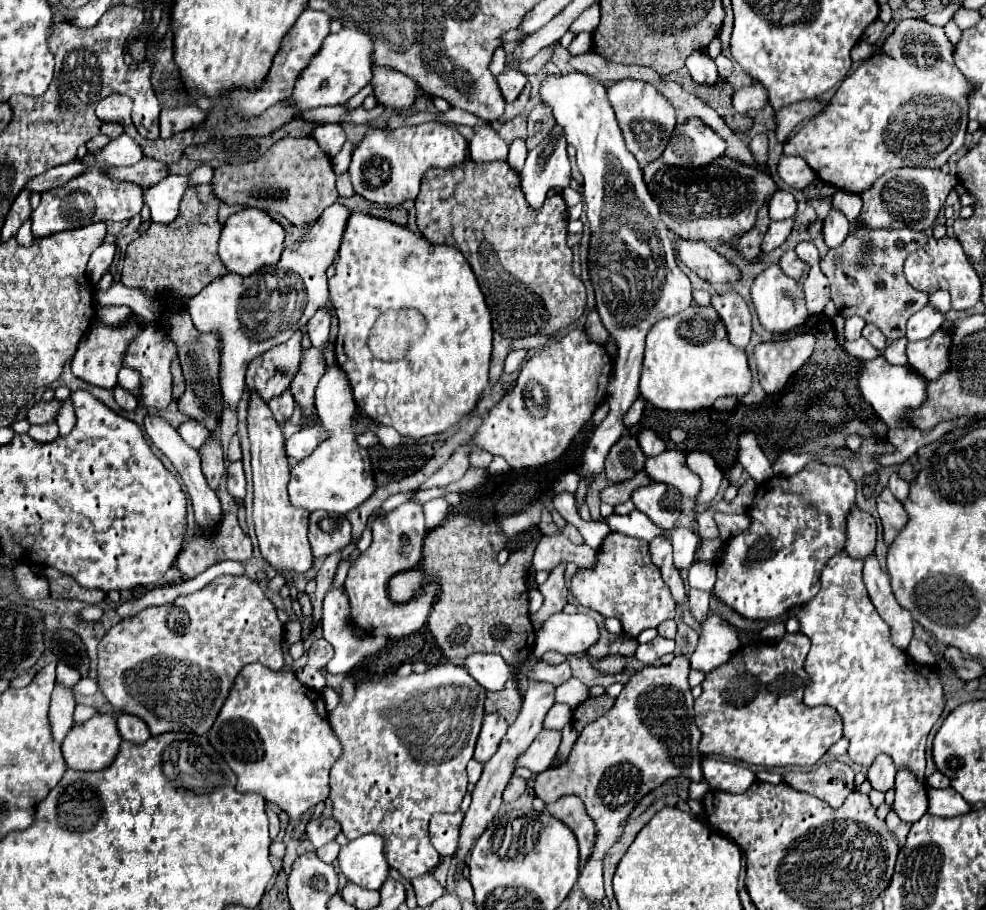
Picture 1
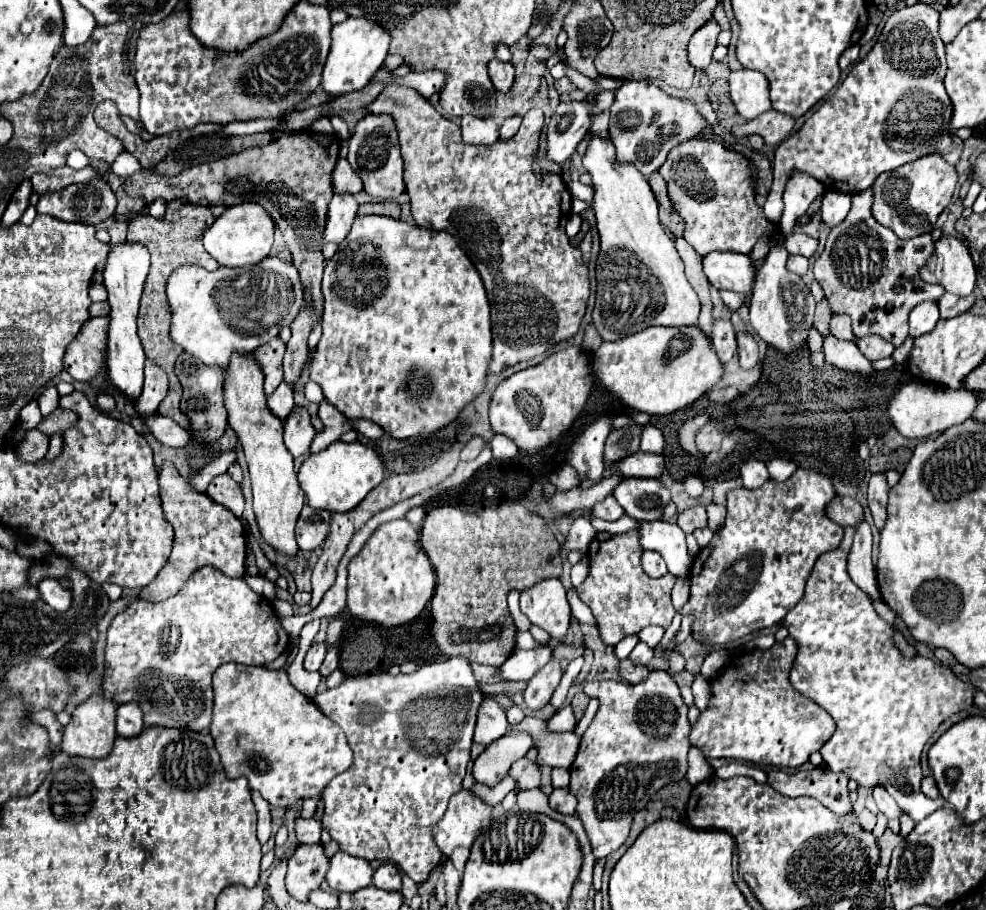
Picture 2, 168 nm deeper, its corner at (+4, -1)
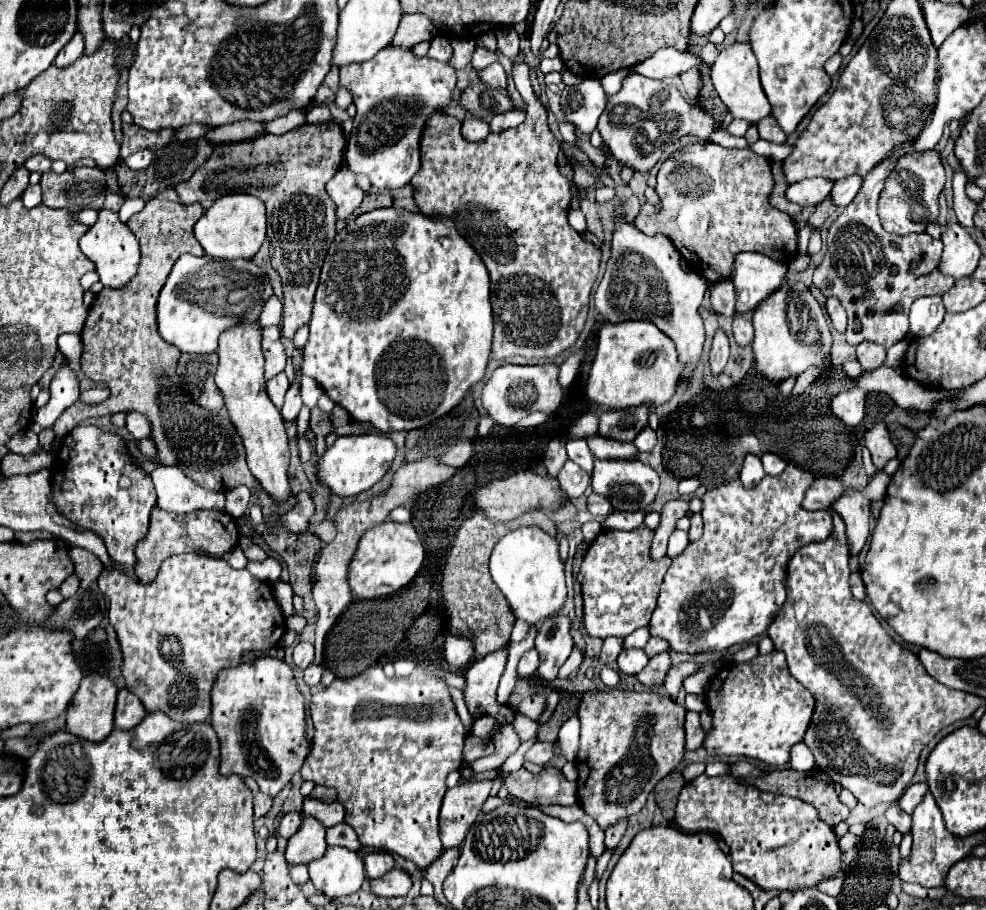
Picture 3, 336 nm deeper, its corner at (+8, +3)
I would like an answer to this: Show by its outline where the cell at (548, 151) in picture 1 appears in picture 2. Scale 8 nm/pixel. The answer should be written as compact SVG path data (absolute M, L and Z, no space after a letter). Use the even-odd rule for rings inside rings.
M584 101L560 103L548 125L548 157L564 165L588 135L590 125L592 117Z

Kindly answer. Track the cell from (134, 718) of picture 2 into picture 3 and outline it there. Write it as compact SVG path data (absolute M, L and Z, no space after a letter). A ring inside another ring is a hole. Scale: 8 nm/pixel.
M120 689L118 691L118 703L116 703L116 713L114 713L114 725L118 729L134 729L142 719L146 717L144 705L132 691Z

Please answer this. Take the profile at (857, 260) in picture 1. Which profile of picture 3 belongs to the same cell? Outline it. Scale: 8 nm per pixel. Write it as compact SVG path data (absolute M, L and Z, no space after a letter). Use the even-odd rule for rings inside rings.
M892 155L888 163L880 163L880 167L874 167L864 177L854 201L830 225L826 241L828 251L814 269L814 285L824 297L836 297L848 313L846 341L850 345L874 341L886 349L892 347L908 333L910 305L926 295L944 295L954 285L954 279L936 271L942 255L942 241L932 239L928 233L912 233L908 237L892 235L880 225L876 213L878 195L898 157L900 155Z

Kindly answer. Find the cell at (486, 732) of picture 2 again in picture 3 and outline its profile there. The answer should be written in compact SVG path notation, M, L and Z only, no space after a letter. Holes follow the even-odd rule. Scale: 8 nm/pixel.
M508 647L480 659L474 661L464 677L466 677L466 705L470 709L470 715L476 719L490 715L494 717L500 725L506 725L512 721L512 709L506 705L500 705L496 701L496 687L498 681L504 673L506 667L506 655L508 655Z

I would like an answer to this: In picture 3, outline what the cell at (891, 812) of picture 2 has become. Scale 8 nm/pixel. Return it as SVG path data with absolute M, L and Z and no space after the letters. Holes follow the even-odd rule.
M890 805L890 807L886 809L884 815L886 815L888 823L892 823L900 833L906 833L906 831L912 827L912 819L910 819L910 815L904 813L898 805Z

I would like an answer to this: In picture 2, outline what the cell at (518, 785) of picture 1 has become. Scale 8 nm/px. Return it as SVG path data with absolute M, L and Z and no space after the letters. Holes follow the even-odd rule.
M528 757L518 759L510 767L510 775L516 779L516 783L522 789L532 789L532 787L540 785L540 765L536 761L530 761Z

